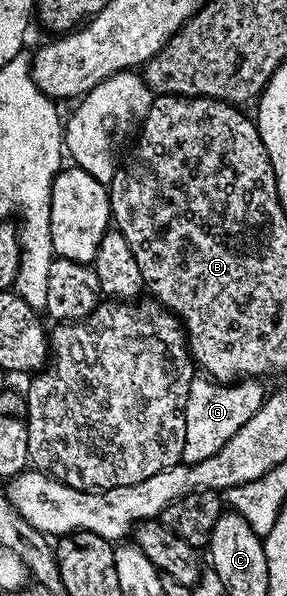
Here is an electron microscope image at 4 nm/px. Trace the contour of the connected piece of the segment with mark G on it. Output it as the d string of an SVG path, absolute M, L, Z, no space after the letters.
M208 377L194 378L185 410L185 440L181 463L190 464L207 460L219 453L223 445L231 441L231 437L252 415L265 403L267 391L260 387L256 378L250 377L240 381L219 383Z

